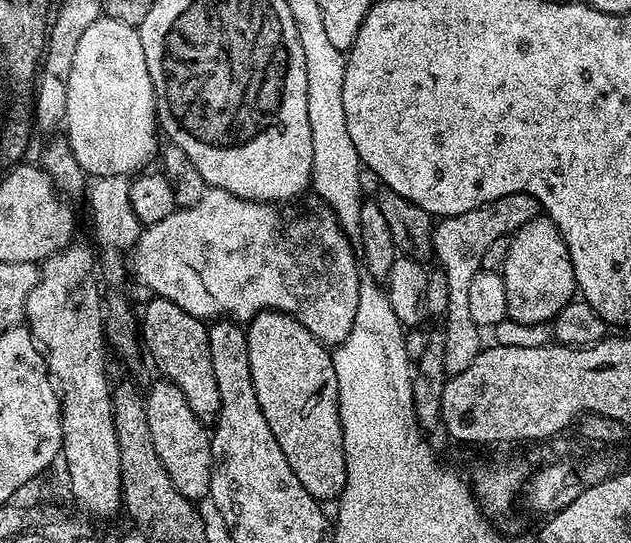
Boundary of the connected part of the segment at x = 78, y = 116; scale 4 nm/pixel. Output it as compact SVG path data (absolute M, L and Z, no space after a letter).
M101 16L82 35L75 49L74 68L70 68L70 84L66 96L64 122L68 131L66 137L74 152L74 160L83 168L85 175L93 179L105 178L111 174L131 175L145 169L157 153L158 119L156 117L156 93L146 67L146 52L142 52L140 31L122 20Z

